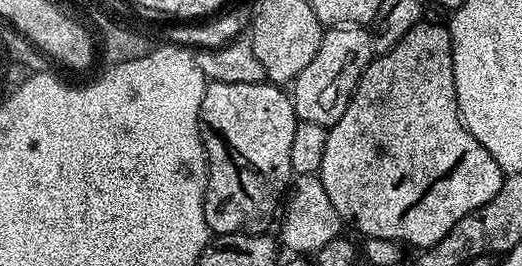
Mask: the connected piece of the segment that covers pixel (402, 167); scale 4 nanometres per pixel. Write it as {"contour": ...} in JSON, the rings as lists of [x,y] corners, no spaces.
{"contour":[[[422,22],[412,28],[396,46],[373,59],[366,66],[361,79],[357,81],[357,87],[352,89],[347,110],[343,110],[343,118],[339,118],[339,122],[335,122],[333,127],[328,129],[328,134],[319,173],[323,189],[326,190],[331,205],[334,206],[342,221],[346,225],[354,224],[365,238],[391,239],[402,246],[410,244],[413,250],[430,248],[438,244],[449,233],[451,226],[455,226],[455,222],[459,222],[459,218],[463,218],[477,208],[483,207],[487,202],[491,202],[491,198],[495,198],[495,194],[499,194],[501,189],[503,173],[495,162],[495,158],[491,158],[491,154],[487,154],[487,150],[483,150],[481,143],[461,123],[461,111],[457,108],[455,78],[453,77],[453,41],[449,38],[448,27],[442,25],[440,28],[437,24]]]}

